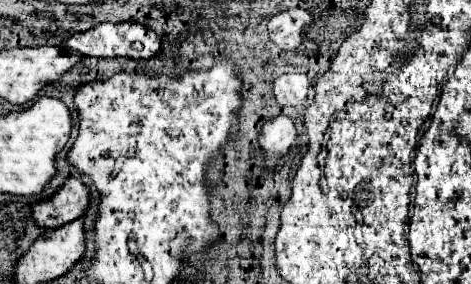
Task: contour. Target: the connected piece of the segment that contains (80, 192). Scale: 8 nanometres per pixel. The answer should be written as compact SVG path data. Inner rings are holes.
M69 178L51 200L33 206L33 220L43 228L59 228L83 218L89 206L89 196L89 188L79 178Z

